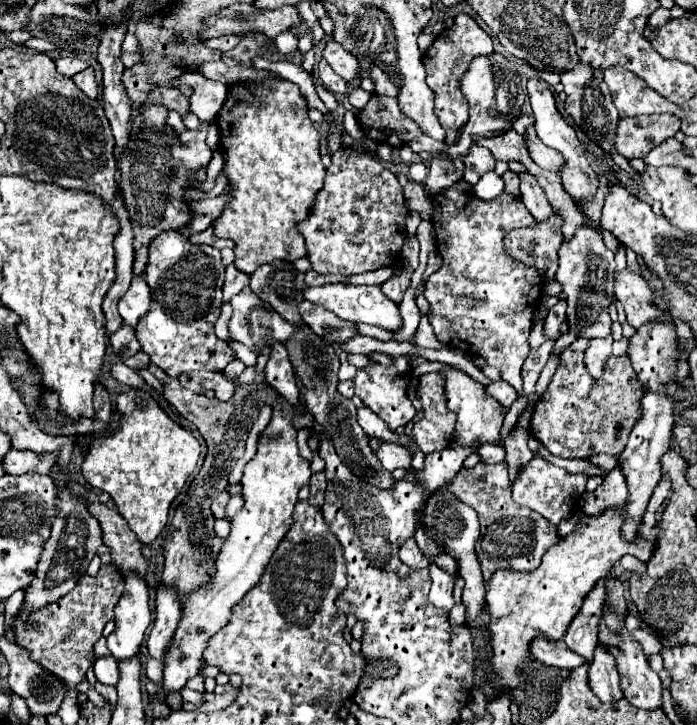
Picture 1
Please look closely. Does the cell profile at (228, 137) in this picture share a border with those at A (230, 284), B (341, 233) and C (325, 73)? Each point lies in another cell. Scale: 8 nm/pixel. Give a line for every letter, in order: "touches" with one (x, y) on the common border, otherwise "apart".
A: touches (240, 270)
B: touches (308, 215)
C: apart

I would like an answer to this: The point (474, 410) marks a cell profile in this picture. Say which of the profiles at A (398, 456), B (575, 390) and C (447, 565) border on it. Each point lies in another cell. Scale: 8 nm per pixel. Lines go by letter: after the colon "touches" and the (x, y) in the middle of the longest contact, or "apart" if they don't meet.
A: apart
B: apart
C: apart

